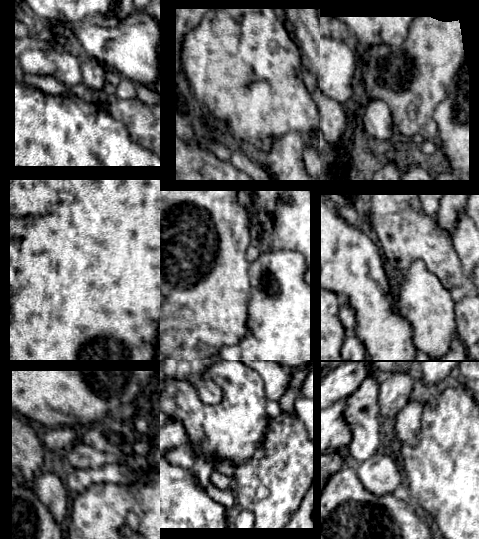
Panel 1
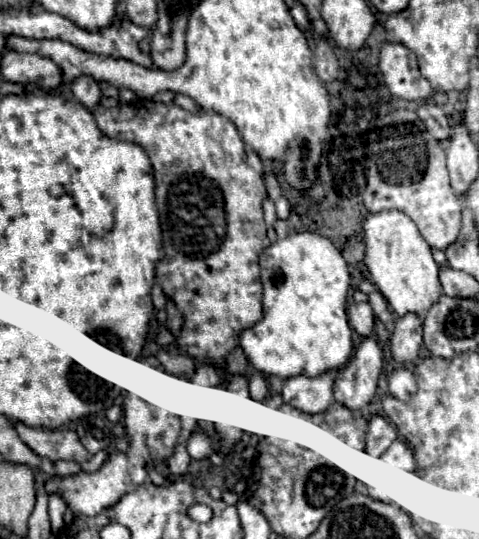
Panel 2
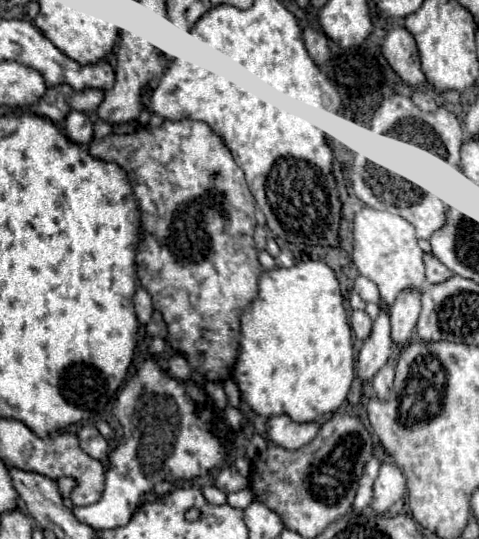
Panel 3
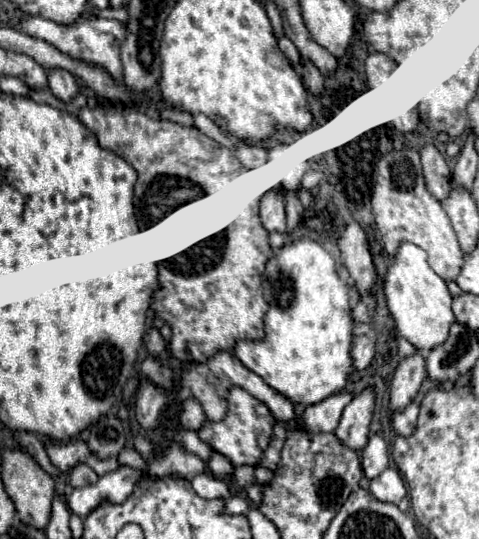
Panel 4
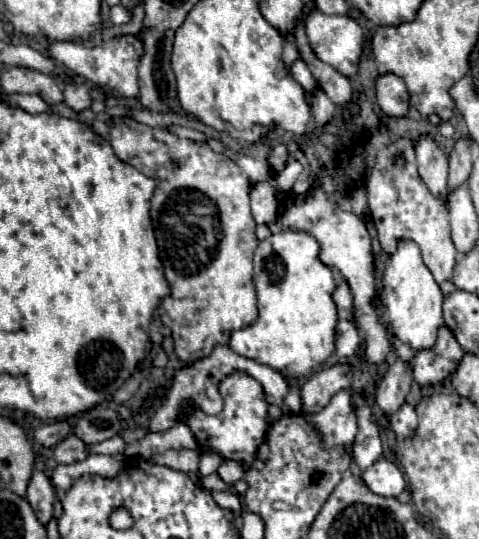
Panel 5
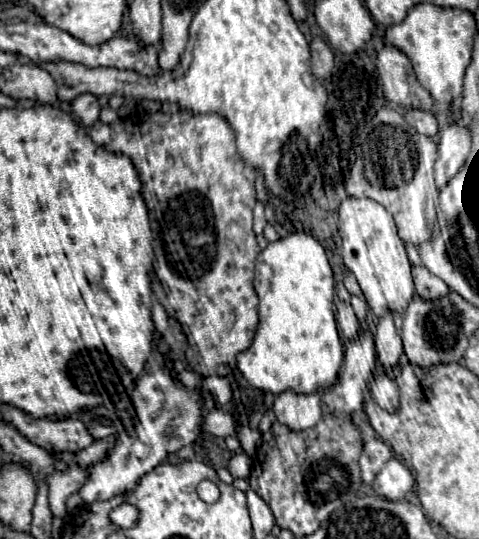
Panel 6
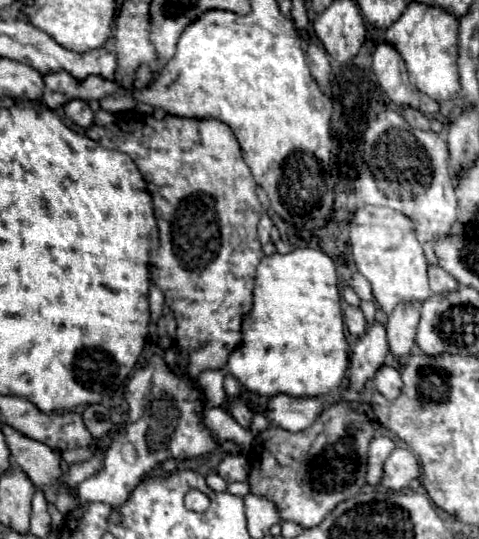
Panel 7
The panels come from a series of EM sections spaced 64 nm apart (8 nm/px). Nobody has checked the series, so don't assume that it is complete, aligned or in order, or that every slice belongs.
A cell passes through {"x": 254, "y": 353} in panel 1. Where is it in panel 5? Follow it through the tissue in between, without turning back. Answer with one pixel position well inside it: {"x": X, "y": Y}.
{"x": 295, "y": 333}

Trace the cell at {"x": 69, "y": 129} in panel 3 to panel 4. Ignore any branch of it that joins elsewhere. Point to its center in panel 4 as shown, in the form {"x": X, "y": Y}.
{"x": 63, "y": 84}

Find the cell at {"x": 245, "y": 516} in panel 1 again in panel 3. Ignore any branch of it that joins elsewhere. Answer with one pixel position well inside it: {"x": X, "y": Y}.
{"x": 265, "y": 525}

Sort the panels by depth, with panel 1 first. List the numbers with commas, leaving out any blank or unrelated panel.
1, 5, 4, 2, 6, 7, 3

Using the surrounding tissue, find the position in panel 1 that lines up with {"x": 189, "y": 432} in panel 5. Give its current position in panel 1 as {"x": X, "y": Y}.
{"x": 186, "y": 424}

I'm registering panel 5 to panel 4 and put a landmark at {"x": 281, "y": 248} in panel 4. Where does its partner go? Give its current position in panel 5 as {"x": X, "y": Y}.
{"x": 271, "y": 239}

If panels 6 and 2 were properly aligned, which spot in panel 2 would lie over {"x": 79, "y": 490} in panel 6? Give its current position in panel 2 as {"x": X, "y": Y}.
{"x": 75, "y": 503}

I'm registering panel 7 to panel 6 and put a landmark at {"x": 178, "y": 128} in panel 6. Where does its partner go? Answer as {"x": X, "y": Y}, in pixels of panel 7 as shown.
{"x": 177, "y": 135}

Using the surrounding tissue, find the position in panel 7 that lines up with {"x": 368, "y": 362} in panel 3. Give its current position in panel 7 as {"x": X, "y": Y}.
{"x": 365, "y": 356}

